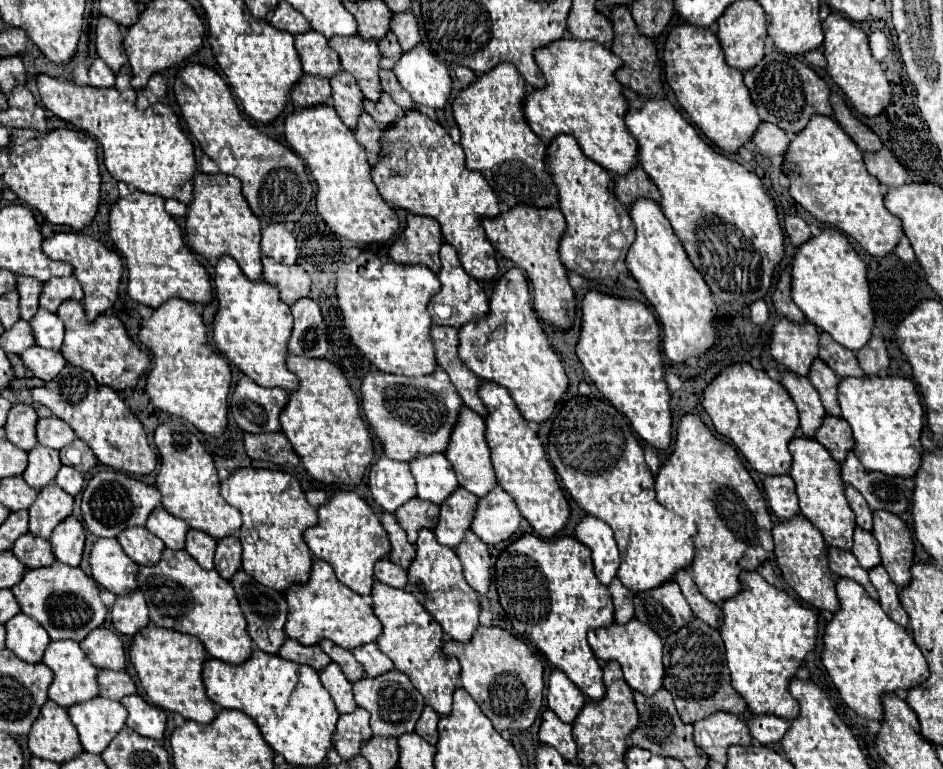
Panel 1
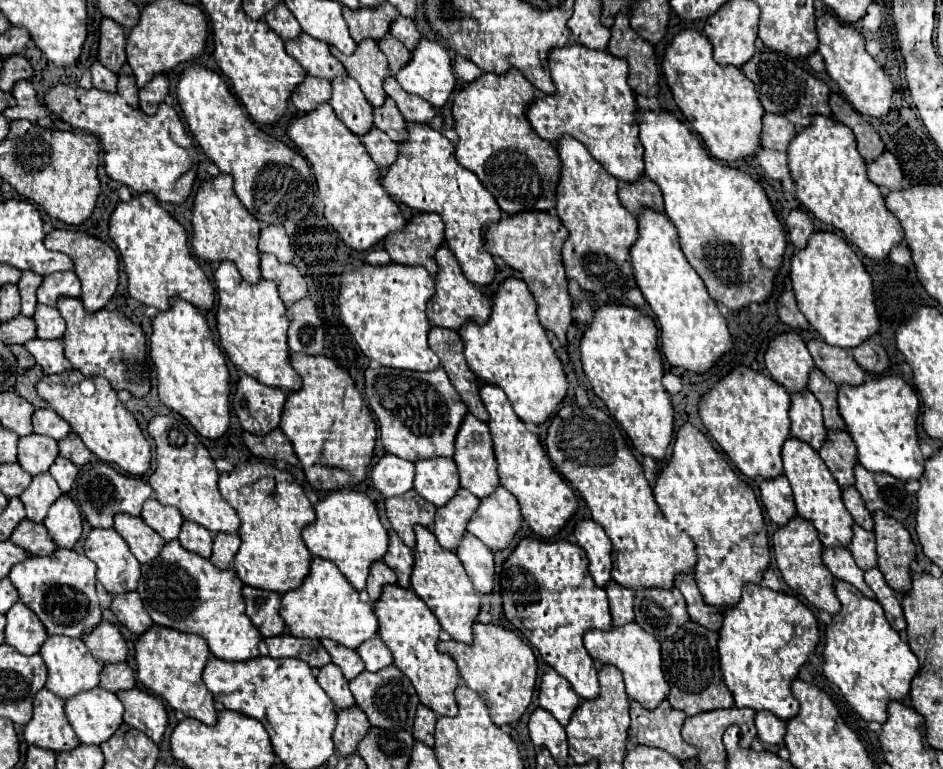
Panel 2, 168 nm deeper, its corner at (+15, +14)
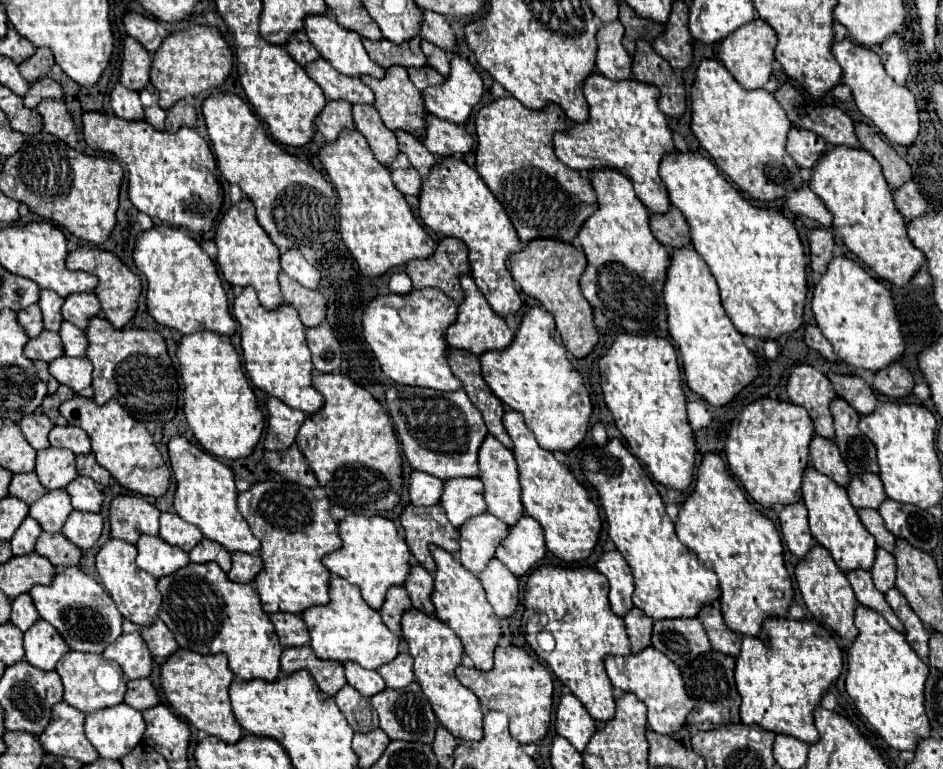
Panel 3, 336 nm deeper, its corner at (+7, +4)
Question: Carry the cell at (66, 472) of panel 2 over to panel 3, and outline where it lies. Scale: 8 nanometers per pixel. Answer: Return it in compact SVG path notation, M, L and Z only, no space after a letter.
M78 476L76 480L72 480L66 486L70 498L72 498L72 506L76 510L88 510L88 512L100 512L102 506L102 492L98 490L96 482L92 482L86 476Z

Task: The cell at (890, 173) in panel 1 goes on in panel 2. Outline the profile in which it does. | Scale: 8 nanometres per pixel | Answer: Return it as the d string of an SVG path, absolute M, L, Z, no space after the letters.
M884 152L878 160L868 164L868 176L876 186L886 188L888 192L896 192L896 190L904 188L902 186L904 176L902 176L900 164L890 152Z

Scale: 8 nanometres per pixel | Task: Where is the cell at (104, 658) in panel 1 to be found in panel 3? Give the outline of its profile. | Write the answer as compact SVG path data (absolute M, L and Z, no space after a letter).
M140 632L122 634L102 652L102 658L118 662L124 670L124 676L132 680L146 678L152 670L152 654L148 652Z

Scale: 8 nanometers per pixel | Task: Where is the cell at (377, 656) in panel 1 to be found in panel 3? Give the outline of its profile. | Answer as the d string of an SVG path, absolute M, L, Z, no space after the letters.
M398 654L392 662L380 666L376 672L384 678L386 688L402 688L402 686L408 686L410 682L414 682L412 656Z

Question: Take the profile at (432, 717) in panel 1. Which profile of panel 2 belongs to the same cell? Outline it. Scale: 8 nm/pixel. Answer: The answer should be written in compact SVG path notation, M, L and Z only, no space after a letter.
M418 706L416 712L416 722L414 722L414 738L418 742L424 742L426 746L434 746L434 726L436 726L436 714L426 708L426 706Z

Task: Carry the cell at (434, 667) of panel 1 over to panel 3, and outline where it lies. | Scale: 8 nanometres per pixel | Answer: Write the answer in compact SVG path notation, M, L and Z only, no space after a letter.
M410 608L400 620L402 636L408 644L408 654L414 658L414 676L422 692L428 696L432 710L440 724L460 740L480 740L482 736L482 708L476 694L466 688L454 674L454 668L462 658L460 638L436 616L426 616L424 612Z

